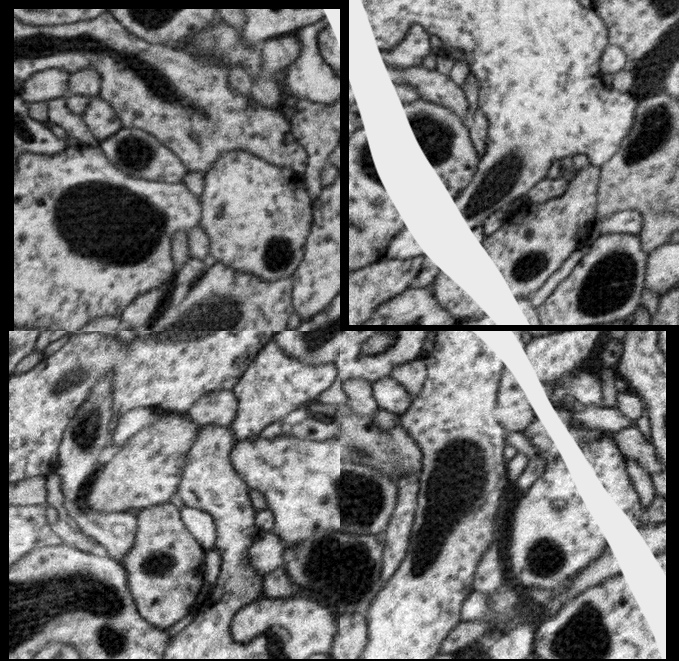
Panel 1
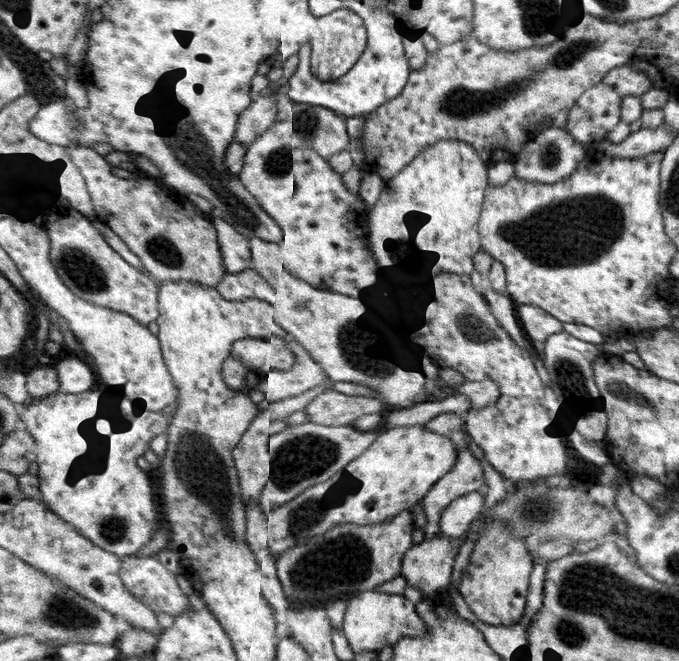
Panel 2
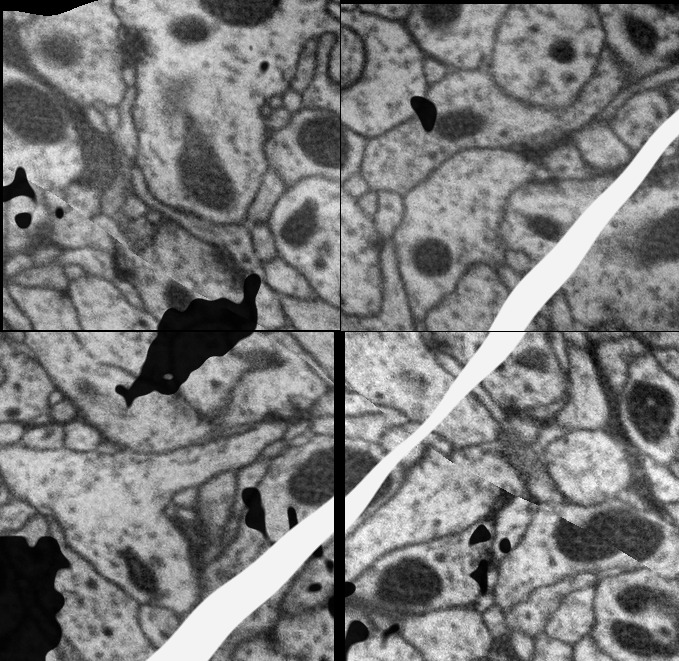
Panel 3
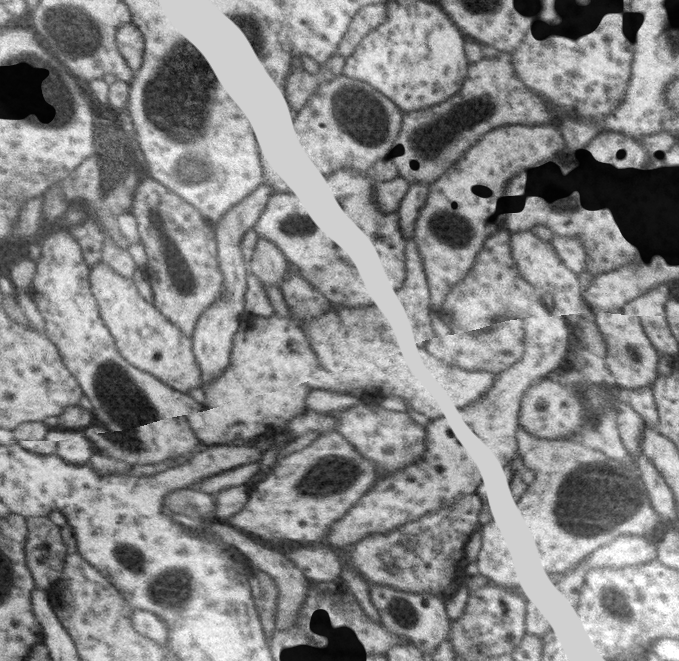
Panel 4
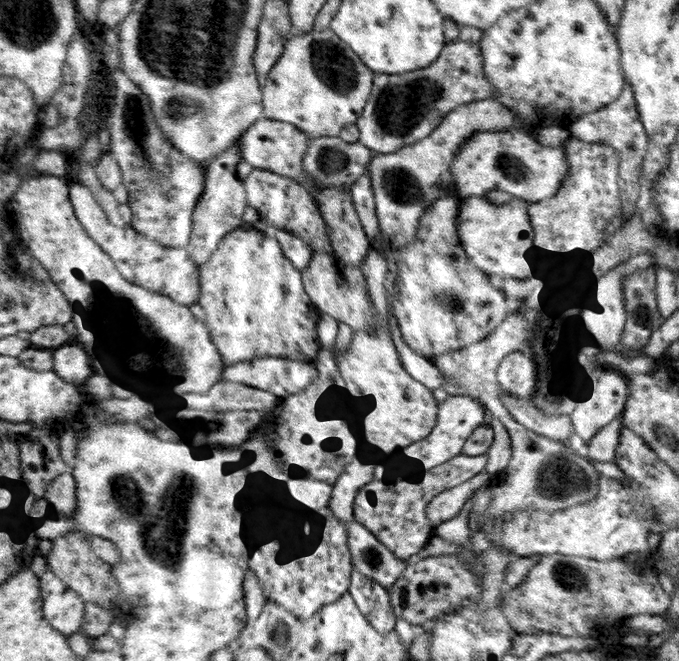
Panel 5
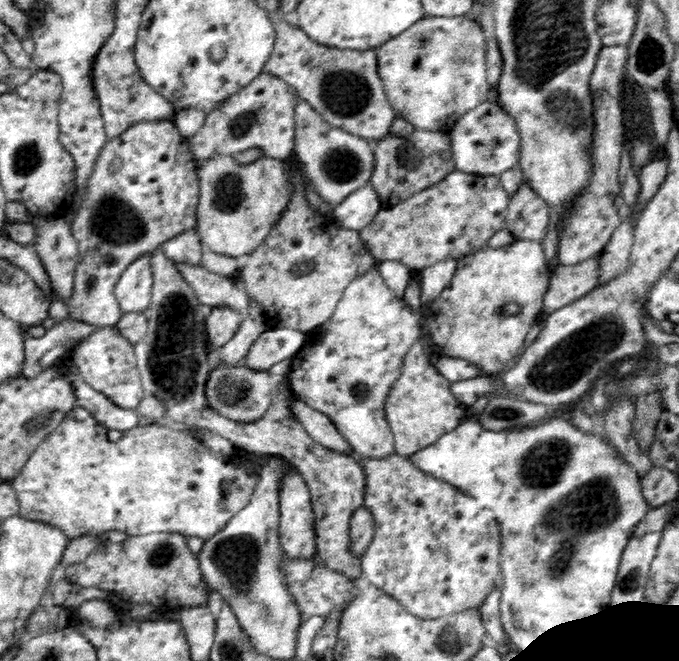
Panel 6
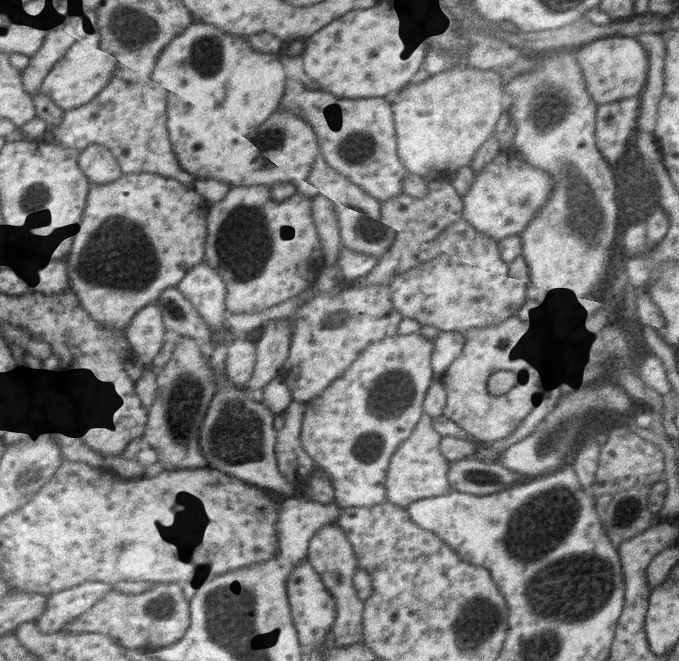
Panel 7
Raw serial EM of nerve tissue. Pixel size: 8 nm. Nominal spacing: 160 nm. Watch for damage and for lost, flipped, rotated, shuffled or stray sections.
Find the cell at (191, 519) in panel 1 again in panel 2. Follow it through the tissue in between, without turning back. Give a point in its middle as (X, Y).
(454, 519)

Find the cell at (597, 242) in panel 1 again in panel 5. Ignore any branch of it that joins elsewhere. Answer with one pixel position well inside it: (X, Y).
(165, 270)

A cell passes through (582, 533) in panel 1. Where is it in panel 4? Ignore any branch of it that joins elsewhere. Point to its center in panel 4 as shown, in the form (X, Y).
(194, 578)

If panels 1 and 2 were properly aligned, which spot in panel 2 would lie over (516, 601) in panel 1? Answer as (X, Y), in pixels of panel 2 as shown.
(130, 576)

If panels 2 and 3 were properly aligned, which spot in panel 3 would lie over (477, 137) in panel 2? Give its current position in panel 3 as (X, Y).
(503, 149)

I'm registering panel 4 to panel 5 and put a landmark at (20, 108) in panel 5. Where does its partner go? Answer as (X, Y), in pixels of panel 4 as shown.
(47, 179)

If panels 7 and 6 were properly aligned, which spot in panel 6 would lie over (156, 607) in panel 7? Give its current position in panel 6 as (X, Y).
(158, 561)

